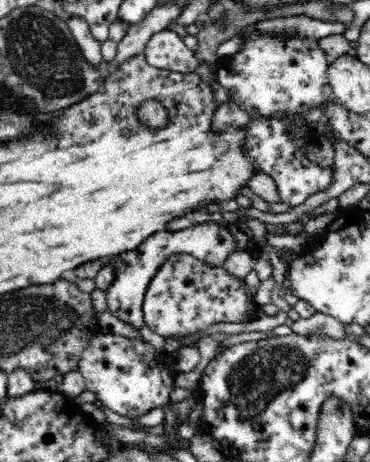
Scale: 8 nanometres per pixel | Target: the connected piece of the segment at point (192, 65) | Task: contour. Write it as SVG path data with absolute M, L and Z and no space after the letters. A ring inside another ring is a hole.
M171 29L152 35L143 51L148 65L176 73L194 73L199 67L194 50L188 49Z

